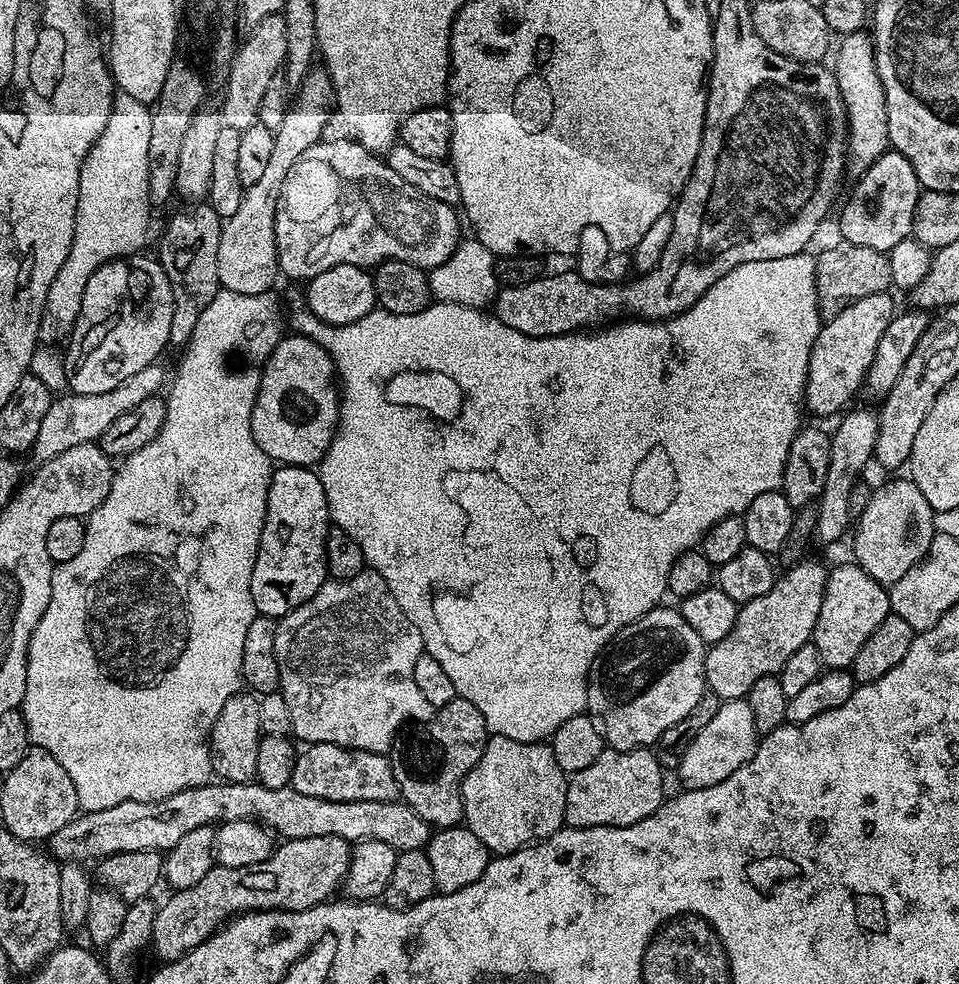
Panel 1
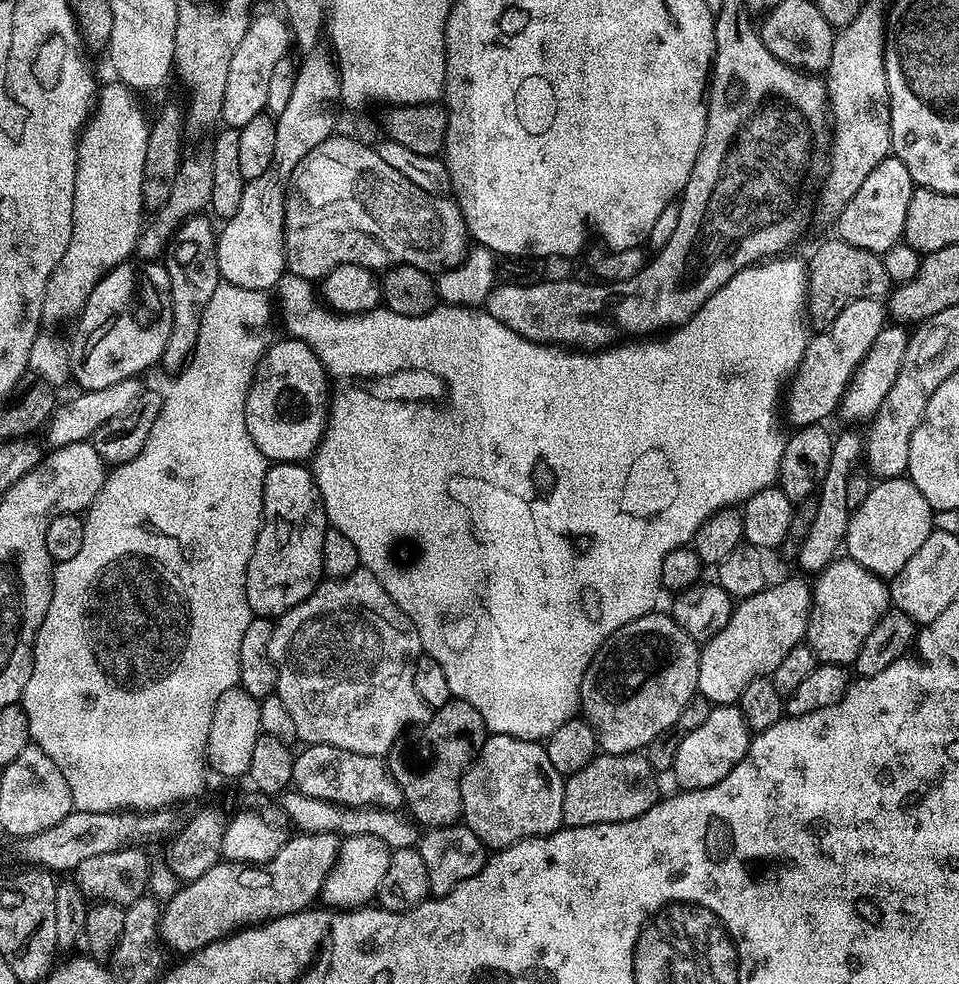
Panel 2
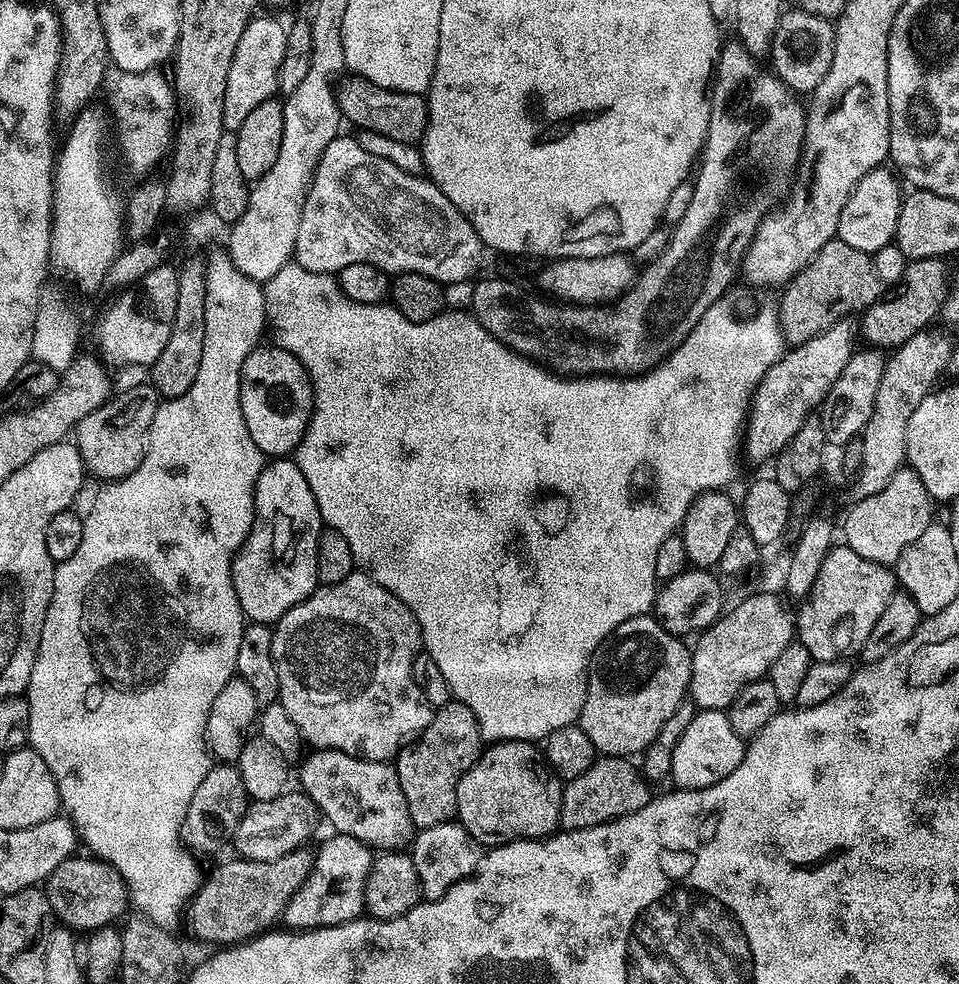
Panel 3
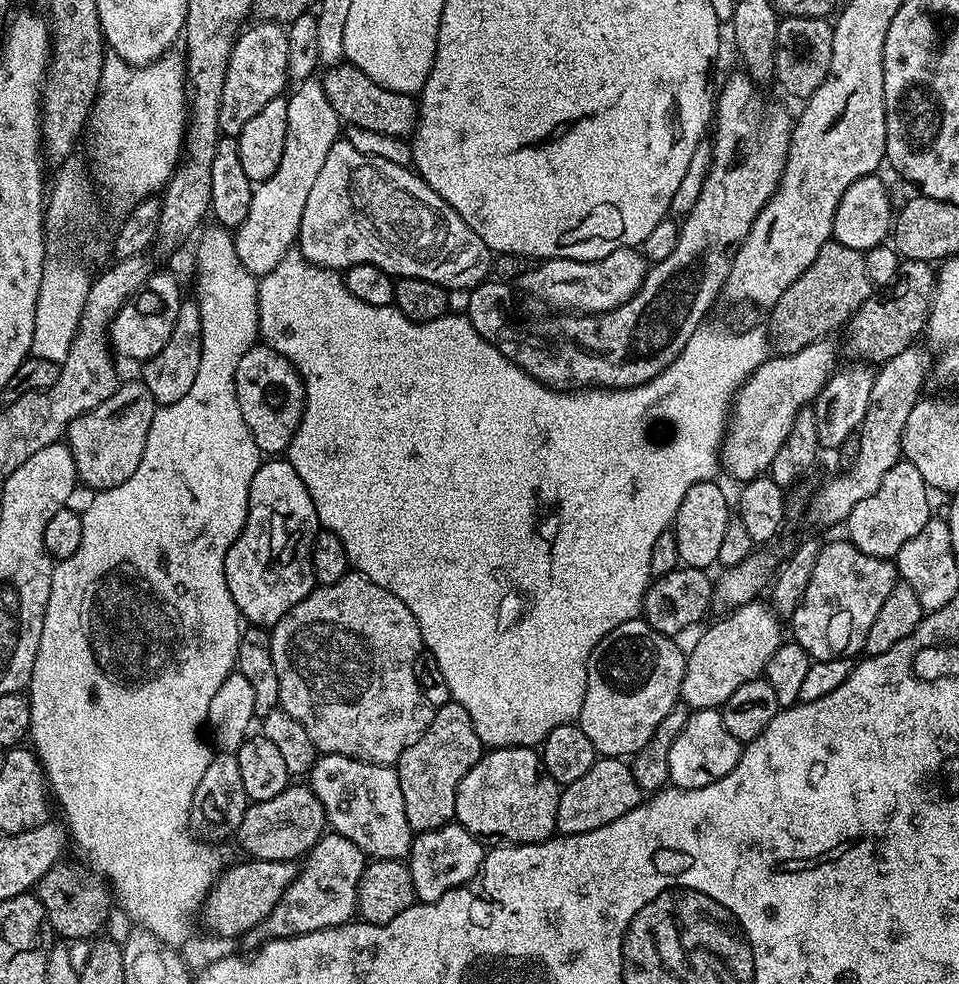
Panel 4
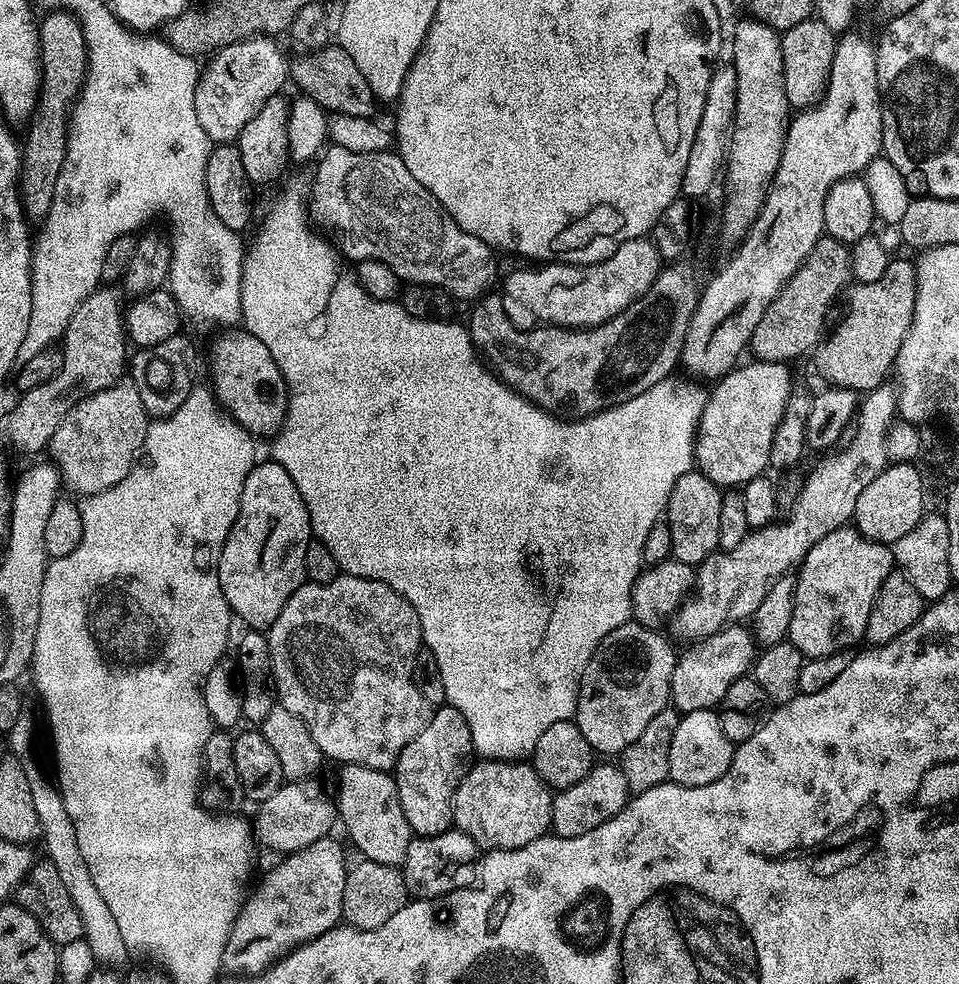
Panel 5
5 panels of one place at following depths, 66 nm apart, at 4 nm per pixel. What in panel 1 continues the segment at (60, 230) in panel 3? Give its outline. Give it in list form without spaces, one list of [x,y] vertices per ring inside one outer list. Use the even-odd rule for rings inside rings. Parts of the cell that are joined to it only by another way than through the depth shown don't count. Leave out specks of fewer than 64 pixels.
[[[119,91],[112,101],[112,112],[108,115],[106,126],[87,152],[79,172],[78,208],[75,210],[75,237],[71,240],[70,254],[66,256],[62,269],[58,270],[51,283],[39,326],[38,342],[44,346],[58,346],[72,335],[78,314],[81,313],[82,296],[93,274],[104,264],[117,259],[135,255],[144,244],[148,232],[152,203],[149,198],[149,146],[151,135],[151,109],[125,92]]]

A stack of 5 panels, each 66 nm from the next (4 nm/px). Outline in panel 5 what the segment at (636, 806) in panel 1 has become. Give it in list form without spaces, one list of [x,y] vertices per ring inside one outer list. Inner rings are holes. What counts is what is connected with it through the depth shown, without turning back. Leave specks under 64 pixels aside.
[[[616,762],[604,763],[608,764],[593,763],[586,778],[574,782],[574,786],[559,789],[553,795],[551,831],[555,835],[562,838],[578,838],[578,834],[590,834],[594,826],[602,826],[602,822],[610,822],[614,814],[618,814],[627,806],[630,789],[623,767]]]

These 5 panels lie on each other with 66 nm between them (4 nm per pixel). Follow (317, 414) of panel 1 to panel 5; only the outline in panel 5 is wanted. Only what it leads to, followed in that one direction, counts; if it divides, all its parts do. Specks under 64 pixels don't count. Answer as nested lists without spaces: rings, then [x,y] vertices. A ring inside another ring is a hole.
[[[243,330],[237,332],[216,346],[212,366],[215,394],[224,411],[230,413],[254,438],[275,437],[283,428],[288,413],[288,387],[282,378],[282,370],[278,370],[278,362],[274,362],[270,350],[266,350],[258,338]]]

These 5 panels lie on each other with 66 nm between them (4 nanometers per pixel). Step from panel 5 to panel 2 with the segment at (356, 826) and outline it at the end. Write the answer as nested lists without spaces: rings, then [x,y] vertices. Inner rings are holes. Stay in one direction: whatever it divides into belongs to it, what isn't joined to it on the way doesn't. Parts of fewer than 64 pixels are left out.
[[[309,744],[294,756],[292,784],[310,798],[341,804],[346,808],[373,807],[396,810],[404,804],[404,795],[381,757],[354,754],[325,744]]]

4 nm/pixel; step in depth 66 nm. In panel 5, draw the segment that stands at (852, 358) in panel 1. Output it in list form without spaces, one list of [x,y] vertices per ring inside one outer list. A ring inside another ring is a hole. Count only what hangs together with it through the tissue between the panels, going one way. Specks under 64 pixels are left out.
[[[765,360],[751,363],[741,363],[719,377],[716,389],[713,392],[711,389],[705,401],[700,430],[696,435],[695,467],[703,476],[710,478],[710,482],[720,485],[724,490],[739,489],[769,471],[770,446],[774,446],[774,436],[794,391],[791,367],[788,364],[775,364]]]

